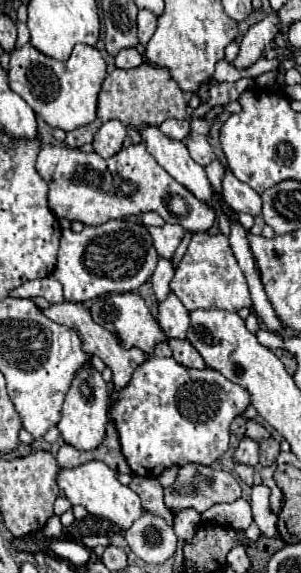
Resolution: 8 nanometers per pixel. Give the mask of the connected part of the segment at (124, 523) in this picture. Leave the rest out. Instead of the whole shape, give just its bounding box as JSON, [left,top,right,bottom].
[58,460,142,530]

